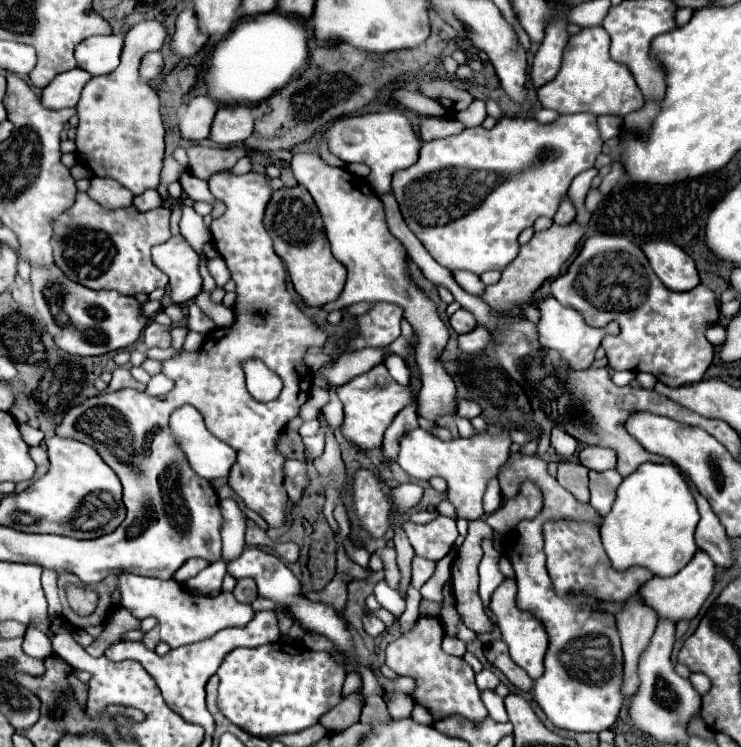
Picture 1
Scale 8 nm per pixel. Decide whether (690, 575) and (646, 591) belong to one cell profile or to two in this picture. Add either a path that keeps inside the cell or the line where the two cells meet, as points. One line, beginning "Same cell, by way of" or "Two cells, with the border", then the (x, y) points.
Same cell, by way of (668, 583)

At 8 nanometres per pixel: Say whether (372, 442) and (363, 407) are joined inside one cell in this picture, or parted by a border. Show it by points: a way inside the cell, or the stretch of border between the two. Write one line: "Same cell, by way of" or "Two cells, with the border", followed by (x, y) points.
Same cell, by way of (377, 437)

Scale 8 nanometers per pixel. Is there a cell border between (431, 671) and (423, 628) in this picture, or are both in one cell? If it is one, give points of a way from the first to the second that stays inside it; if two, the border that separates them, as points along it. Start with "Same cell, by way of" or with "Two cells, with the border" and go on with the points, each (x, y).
Same cell, by way of (436, 642)

